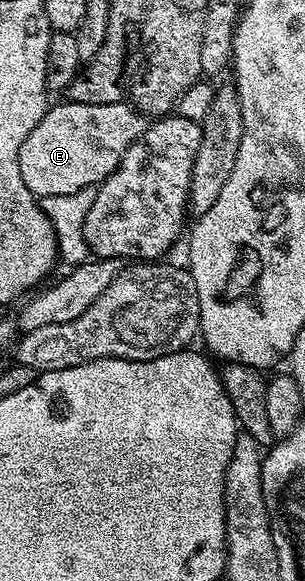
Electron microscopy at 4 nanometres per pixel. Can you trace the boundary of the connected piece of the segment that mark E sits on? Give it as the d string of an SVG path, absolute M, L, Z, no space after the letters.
M68 101L52 104L19 151L23 183L39 199L98 186L118 167L130 145L145 134L146 126L144 115L125 101L111 105L83 105Z

